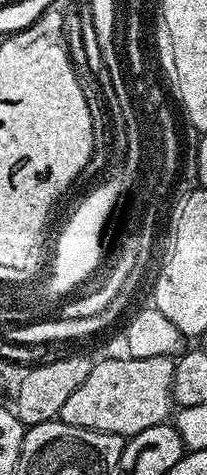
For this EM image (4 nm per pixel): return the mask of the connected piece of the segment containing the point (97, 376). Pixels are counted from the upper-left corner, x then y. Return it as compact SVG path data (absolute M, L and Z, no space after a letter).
M129 356L122 358L106 358L95 361L92 372L88 372L88 380L68 396L64 408L60 408L58 418L64 424L72 424L76 428L88 428L105 434L129 436L144 432L144 428L152 428L156 424L167 421L171 417L174 401L174 363L173 357L155 356L148 359L136 359Z

